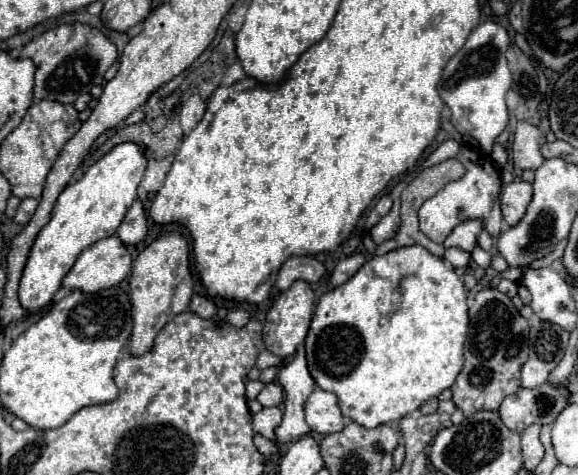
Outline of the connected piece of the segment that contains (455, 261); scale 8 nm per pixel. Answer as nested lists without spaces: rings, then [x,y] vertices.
[[[448,248],[446,254],[444,254],[444,258],[446,258],[454,268],[460,268],[460,266],[466,266],[466,264],[468,264],[470,254],[464,252],[464,250],[460,250],[460,248]]]

